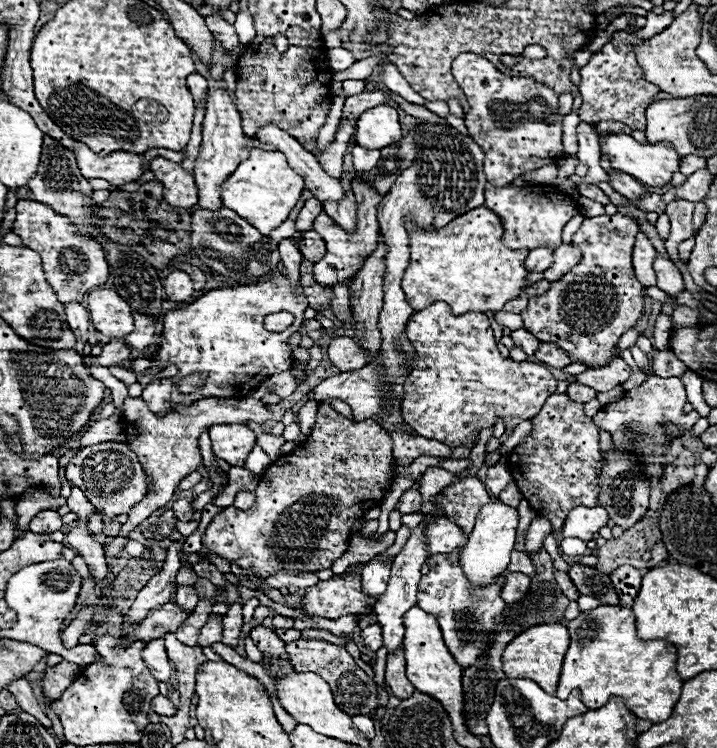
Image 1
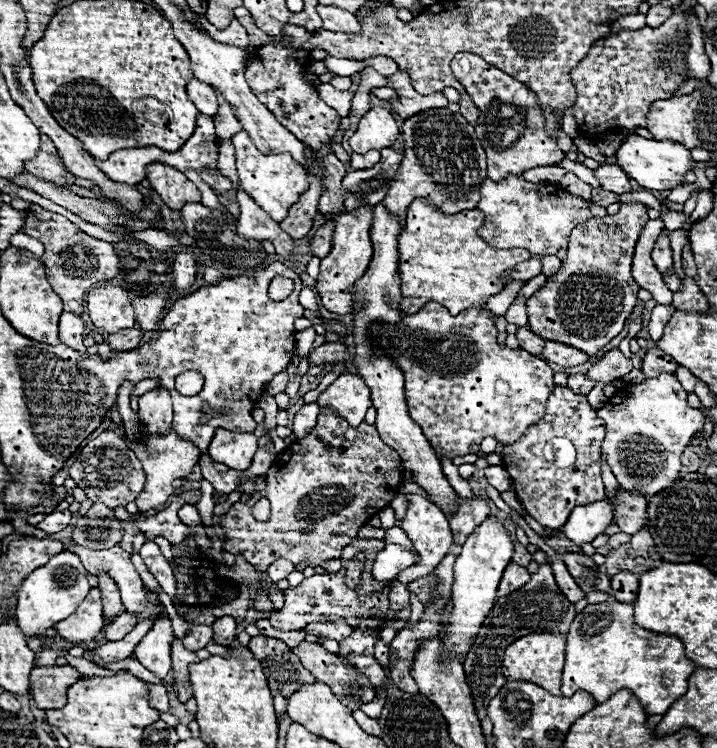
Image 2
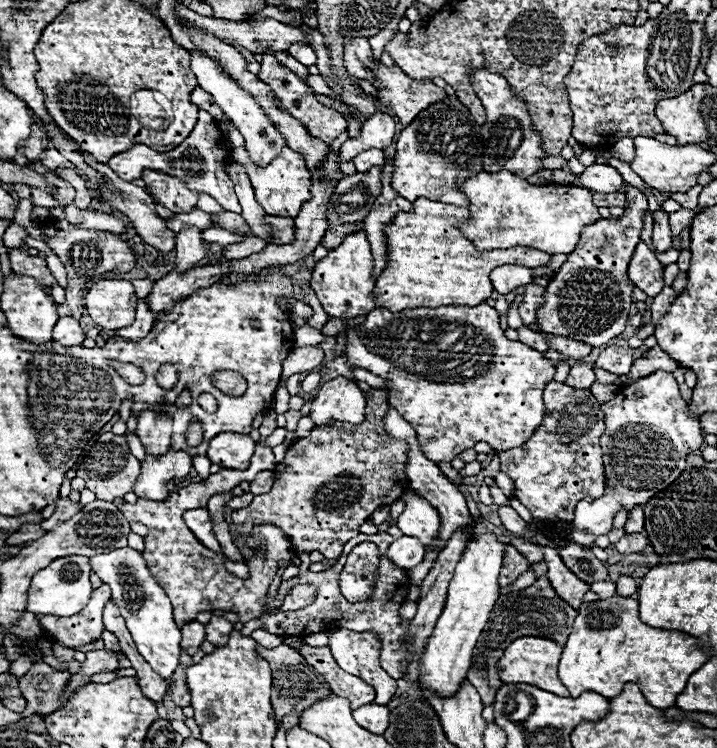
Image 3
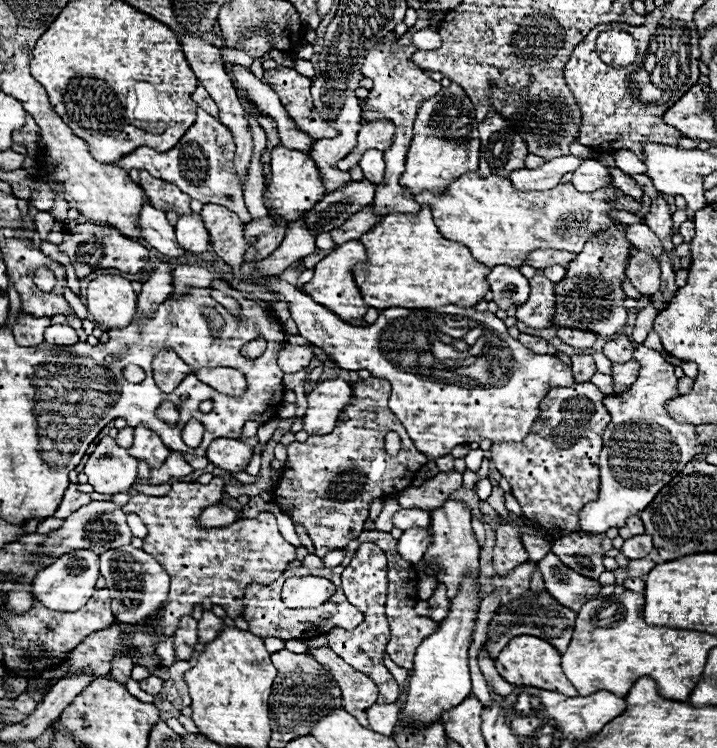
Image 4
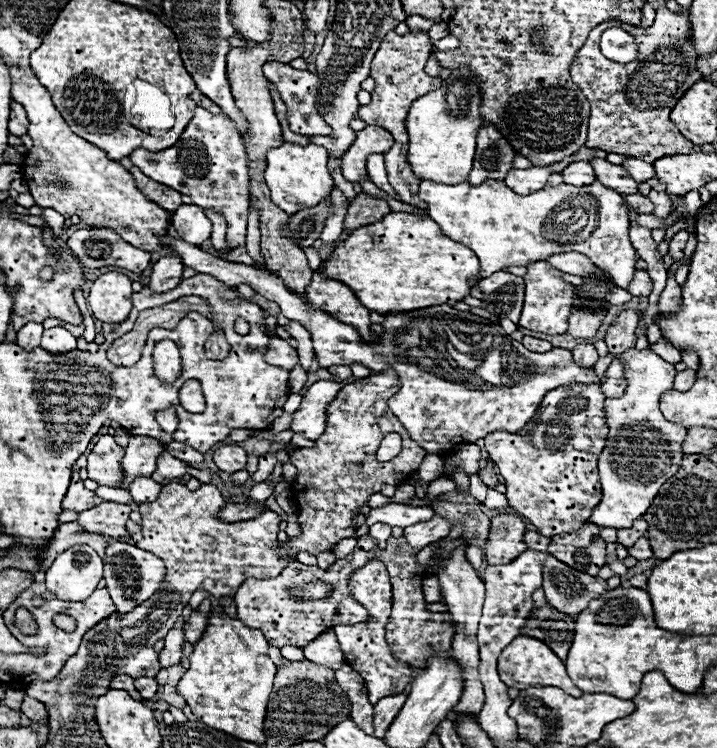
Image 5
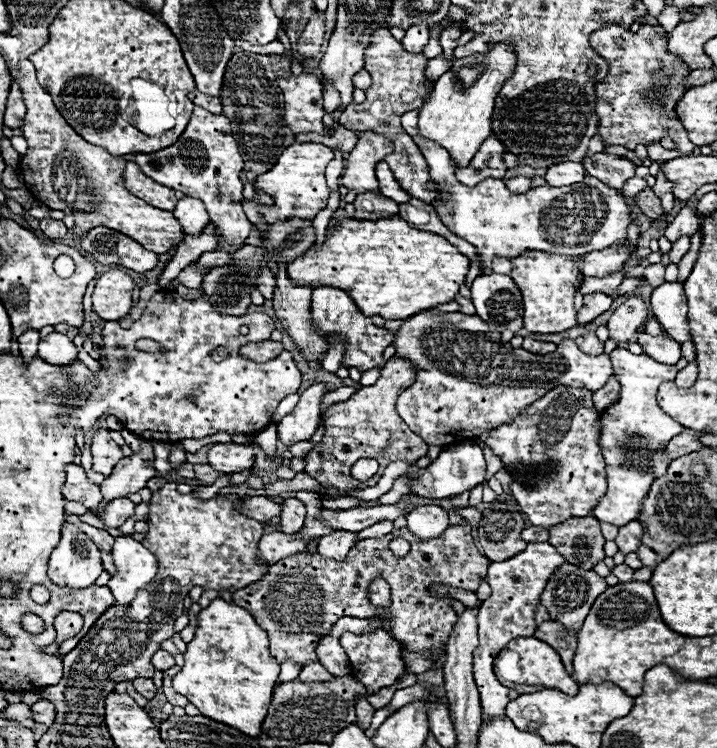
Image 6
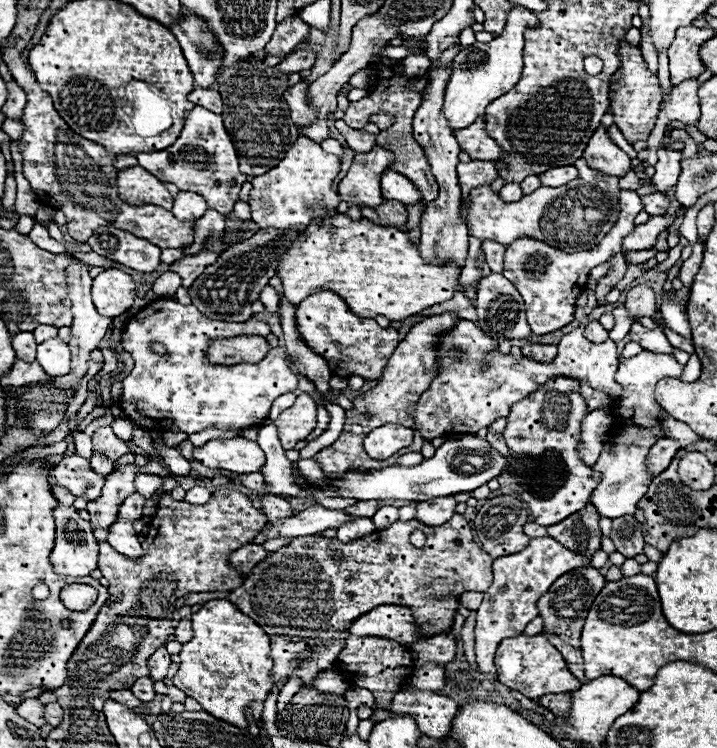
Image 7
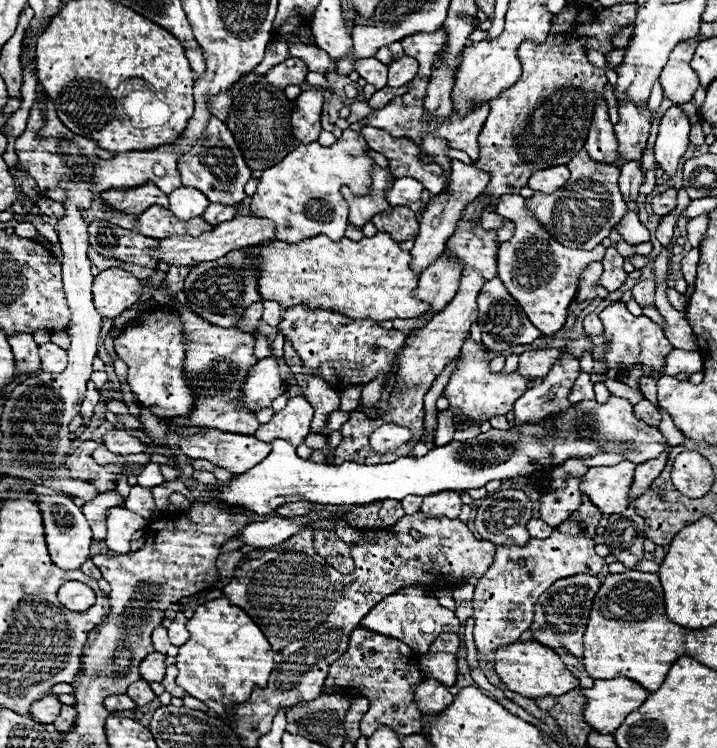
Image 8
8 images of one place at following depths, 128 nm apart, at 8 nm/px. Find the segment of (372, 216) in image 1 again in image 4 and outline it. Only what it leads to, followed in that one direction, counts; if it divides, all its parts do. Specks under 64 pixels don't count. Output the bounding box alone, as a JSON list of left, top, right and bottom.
[304,240,368,320]

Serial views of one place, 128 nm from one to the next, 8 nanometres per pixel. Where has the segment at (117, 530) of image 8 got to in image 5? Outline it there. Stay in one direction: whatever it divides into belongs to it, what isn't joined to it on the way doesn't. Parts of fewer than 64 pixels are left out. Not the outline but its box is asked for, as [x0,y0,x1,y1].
[104,542,166,614]

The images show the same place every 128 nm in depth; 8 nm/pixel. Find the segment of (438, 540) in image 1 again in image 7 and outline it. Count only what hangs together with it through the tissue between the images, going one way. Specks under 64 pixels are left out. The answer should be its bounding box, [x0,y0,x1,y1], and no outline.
[266,506,356,538]

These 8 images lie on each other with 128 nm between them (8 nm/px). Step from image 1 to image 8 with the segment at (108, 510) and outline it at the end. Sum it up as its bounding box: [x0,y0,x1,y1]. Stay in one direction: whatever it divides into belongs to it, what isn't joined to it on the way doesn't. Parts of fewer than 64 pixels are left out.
[104,430,146,456]

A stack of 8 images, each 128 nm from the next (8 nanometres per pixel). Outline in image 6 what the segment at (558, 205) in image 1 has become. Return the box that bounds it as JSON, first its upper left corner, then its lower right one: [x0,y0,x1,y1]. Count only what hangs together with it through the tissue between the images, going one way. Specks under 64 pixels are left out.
[402,110,632,274]

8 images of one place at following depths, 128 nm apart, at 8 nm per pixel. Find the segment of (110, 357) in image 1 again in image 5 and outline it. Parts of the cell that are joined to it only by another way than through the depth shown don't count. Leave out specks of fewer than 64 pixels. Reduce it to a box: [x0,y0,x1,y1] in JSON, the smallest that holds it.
[148,256,182,294]

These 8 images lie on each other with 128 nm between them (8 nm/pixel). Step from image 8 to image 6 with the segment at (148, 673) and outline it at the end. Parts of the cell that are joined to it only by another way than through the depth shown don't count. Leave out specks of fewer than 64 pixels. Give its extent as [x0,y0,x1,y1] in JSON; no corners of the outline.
[152,652,174,670]

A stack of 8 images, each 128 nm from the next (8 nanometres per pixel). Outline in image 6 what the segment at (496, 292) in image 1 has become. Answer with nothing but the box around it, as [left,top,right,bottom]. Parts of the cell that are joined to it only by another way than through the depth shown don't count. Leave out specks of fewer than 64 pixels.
[288,216,630,320]

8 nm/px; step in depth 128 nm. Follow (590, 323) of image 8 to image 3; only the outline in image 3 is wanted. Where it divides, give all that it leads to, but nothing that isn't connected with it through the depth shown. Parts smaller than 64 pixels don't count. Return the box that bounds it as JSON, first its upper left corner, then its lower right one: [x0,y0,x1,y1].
[566,364,594,390]

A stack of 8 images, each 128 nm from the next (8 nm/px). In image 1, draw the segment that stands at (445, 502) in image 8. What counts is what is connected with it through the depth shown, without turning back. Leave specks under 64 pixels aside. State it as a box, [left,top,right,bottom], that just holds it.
[362,556,390,596]

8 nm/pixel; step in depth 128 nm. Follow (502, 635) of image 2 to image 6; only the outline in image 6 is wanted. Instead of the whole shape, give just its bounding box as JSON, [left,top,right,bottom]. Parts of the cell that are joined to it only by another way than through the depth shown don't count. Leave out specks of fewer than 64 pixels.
[534,620,576,674]

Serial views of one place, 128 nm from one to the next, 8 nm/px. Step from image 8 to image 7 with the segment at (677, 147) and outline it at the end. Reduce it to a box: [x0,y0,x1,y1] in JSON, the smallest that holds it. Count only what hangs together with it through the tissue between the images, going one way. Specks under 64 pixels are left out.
[652,130,682,194]

